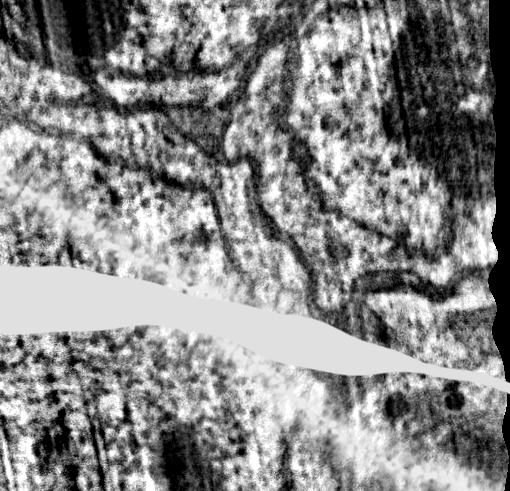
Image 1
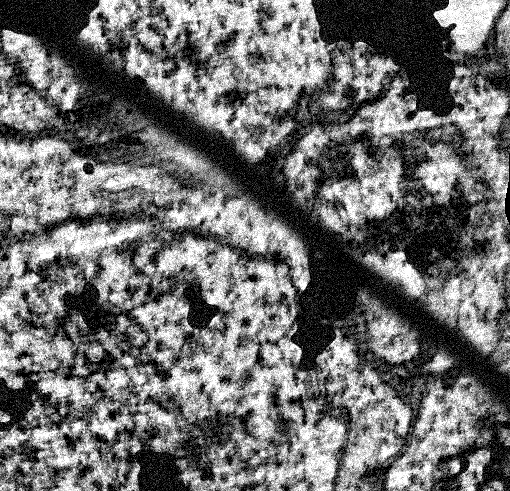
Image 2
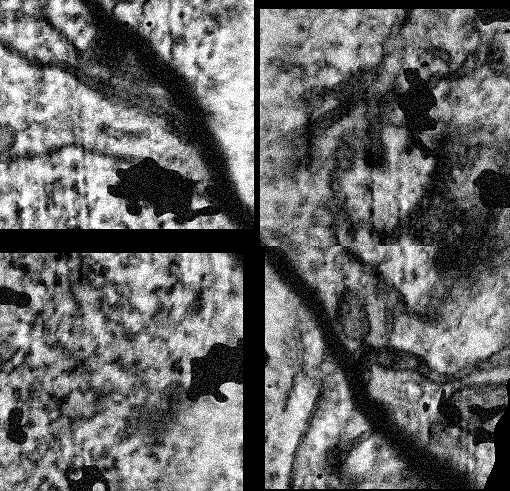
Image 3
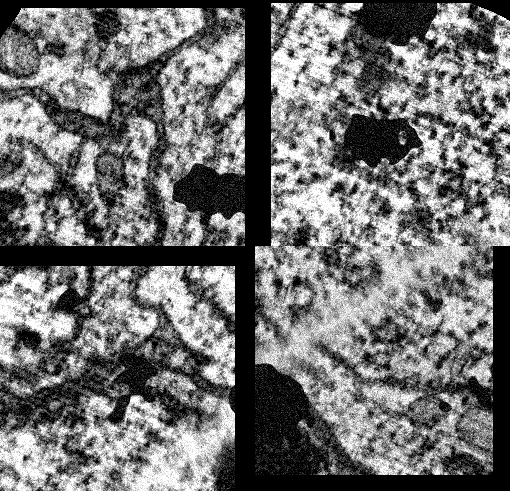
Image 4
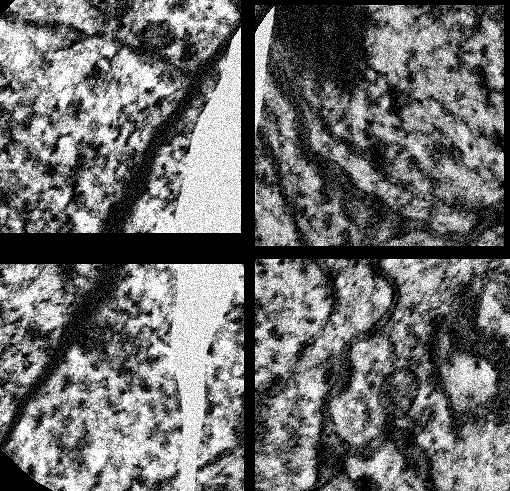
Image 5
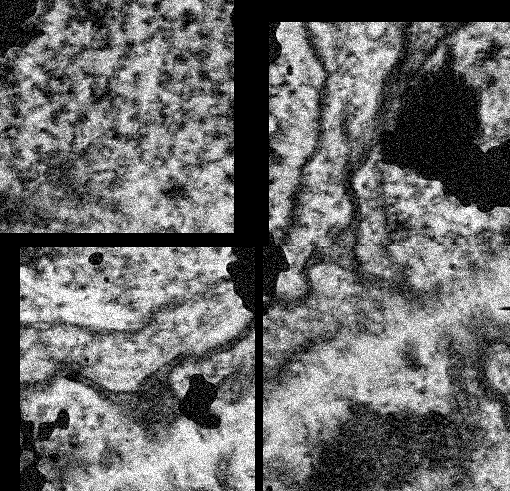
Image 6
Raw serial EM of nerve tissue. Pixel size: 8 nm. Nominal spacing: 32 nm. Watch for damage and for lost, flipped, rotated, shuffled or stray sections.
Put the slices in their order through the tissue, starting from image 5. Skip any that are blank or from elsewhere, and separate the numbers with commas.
5, 2, 3, 4, 6, 1

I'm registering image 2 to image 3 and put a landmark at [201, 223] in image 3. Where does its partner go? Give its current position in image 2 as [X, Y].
[210, 265]

